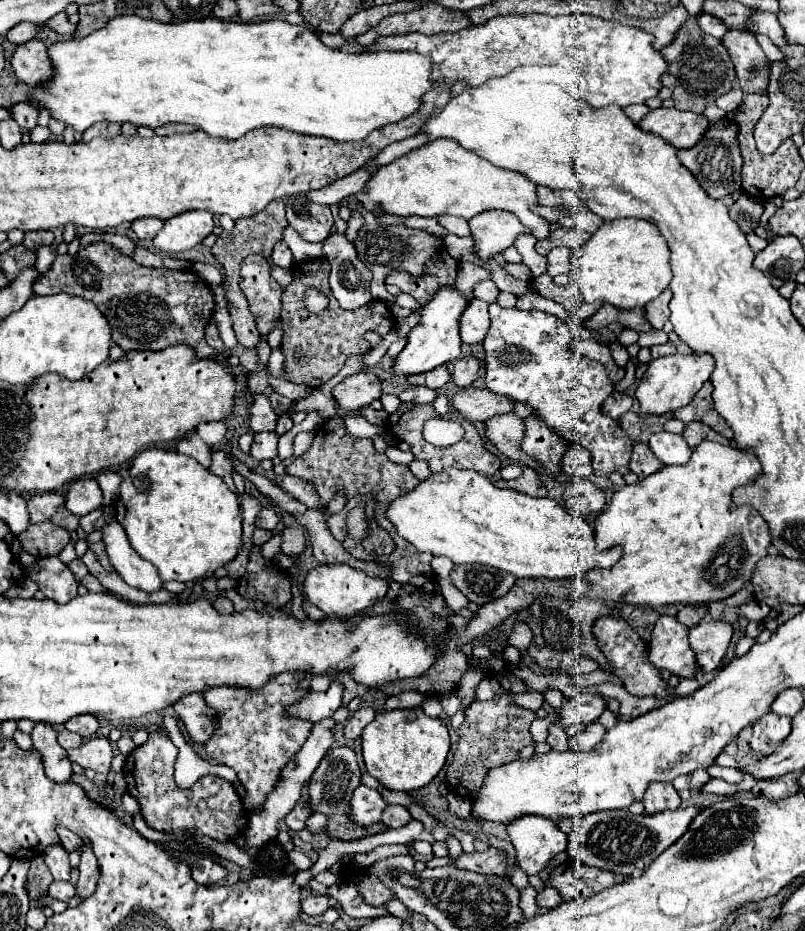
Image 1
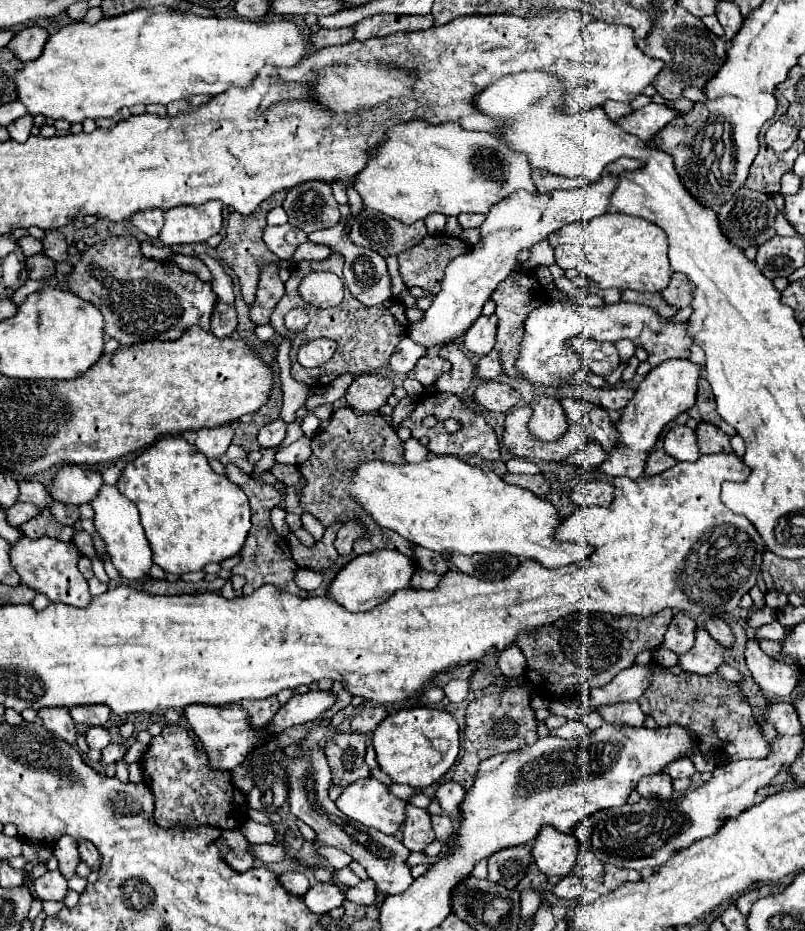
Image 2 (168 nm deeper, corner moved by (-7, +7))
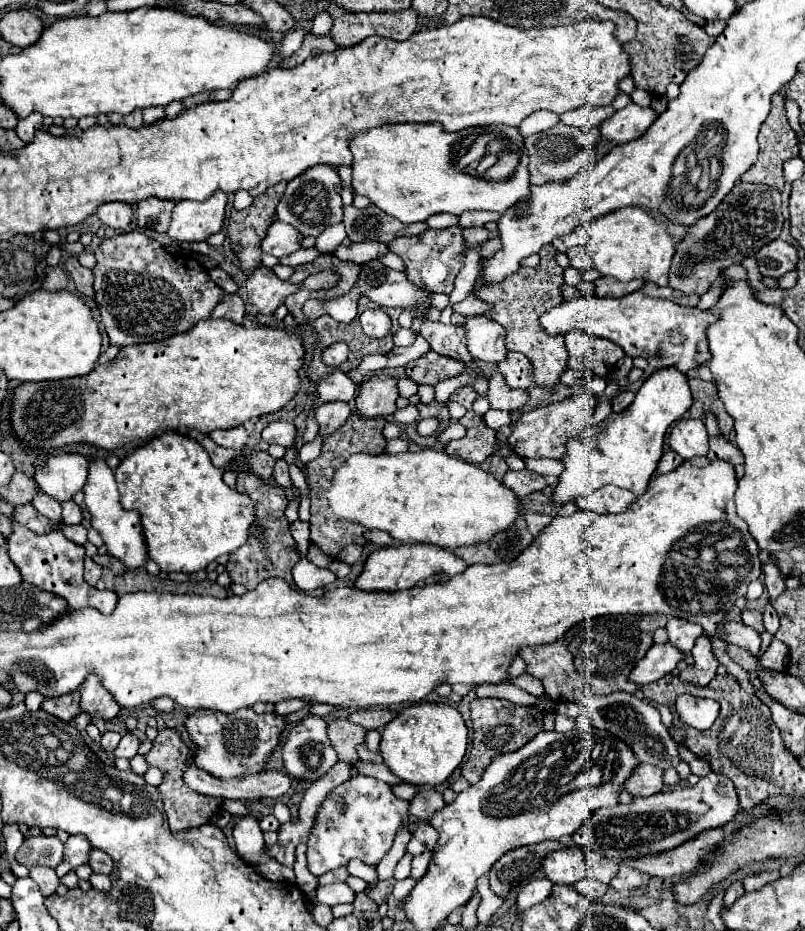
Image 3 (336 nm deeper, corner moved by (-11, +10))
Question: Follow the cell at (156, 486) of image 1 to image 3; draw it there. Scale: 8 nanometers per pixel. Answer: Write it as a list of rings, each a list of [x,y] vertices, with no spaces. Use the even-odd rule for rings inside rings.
[[[165,431],[137,451],[127,455],[123,463],[115,469],[115,479],[121,493],[121,505],[125,509],[135,509],[141,515],[143,533],[149,549],[149,557],[165,571],[183,571],[195,573],[203,571],[211,561],[215,561],[223,553],[233,553],[241,545],[245,545],[249,537],[249,529],[255,521],[253,501],[251,497],[231,489],[223,479],[223,469],[215,467],[209,459],[205,447],[181,433]]]

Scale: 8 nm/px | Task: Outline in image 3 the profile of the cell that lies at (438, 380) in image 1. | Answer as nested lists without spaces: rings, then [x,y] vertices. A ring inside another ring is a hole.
[[[433,351],[407,363],[407,375],[415,383],[427,383],[427,385],[435,385],[441,379],[461,375],[463,371],[465,371],[465,365],[461,361],[455,361],[451,357],[443,357]]]

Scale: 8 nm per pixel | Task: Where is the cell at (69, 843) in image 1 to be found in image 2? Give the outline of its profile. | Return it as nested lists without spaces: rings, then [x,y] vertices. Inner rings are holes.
[[[79,842],[79,854],[81,854],[81,860],[89,868],[99,870],[99,866],[101,866],[101,854],[99,854],[99,850],[91,842]]]

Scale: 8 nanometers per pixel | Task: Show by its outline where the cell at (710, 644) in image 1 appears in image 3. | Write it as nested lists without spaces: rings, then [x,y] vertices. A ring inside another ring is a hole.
[[[701,635],[691,651],[693,665],[687,665],[685,671],[679,673],[679,679],[685,683],[697,683],[697,685],[709,685],[709,681],[715,677],[719,661],[713,655],[713,647],[707,635]]]

